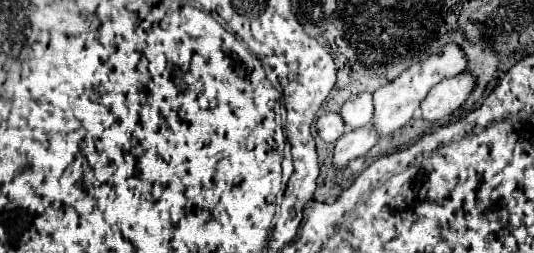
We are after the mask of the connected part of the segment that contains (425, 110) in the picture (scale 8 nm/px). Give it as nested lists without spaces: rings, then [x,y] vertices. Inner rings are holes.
[[[467,72],[447,78],[443,82],[439,82],[437,86],[431,88],[431,92],[427,94],[427,98],[421,102],[421,114],[425,120],[441,120],[447,114],[455,112],[469,96],[469,92],[473,90],[473,82],[475,78]]]

